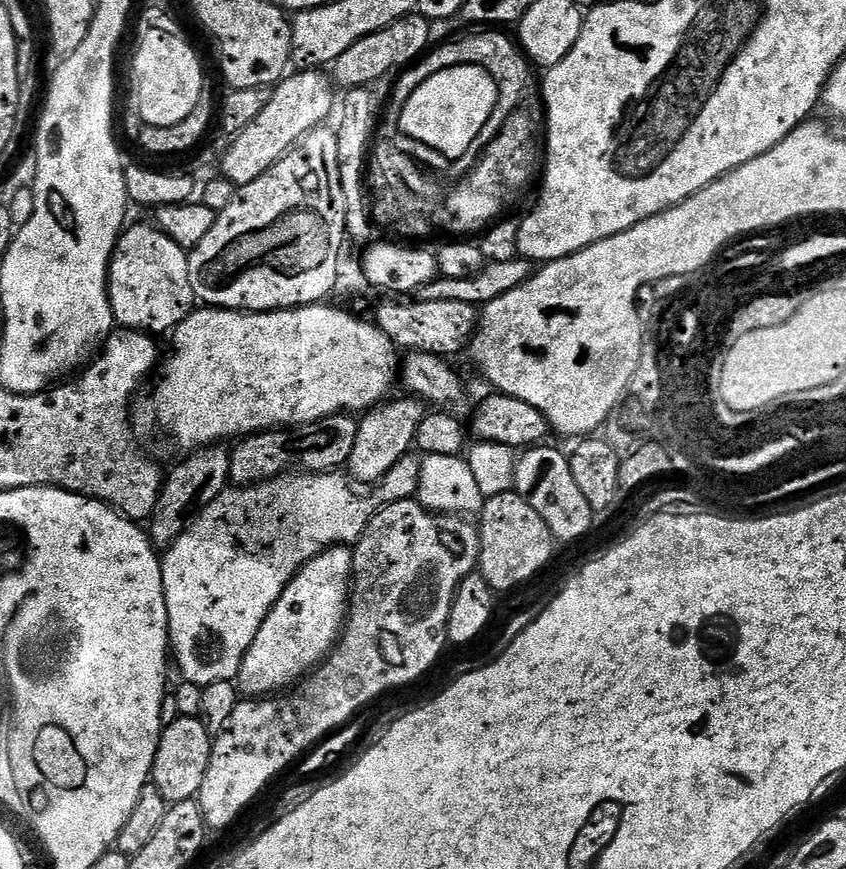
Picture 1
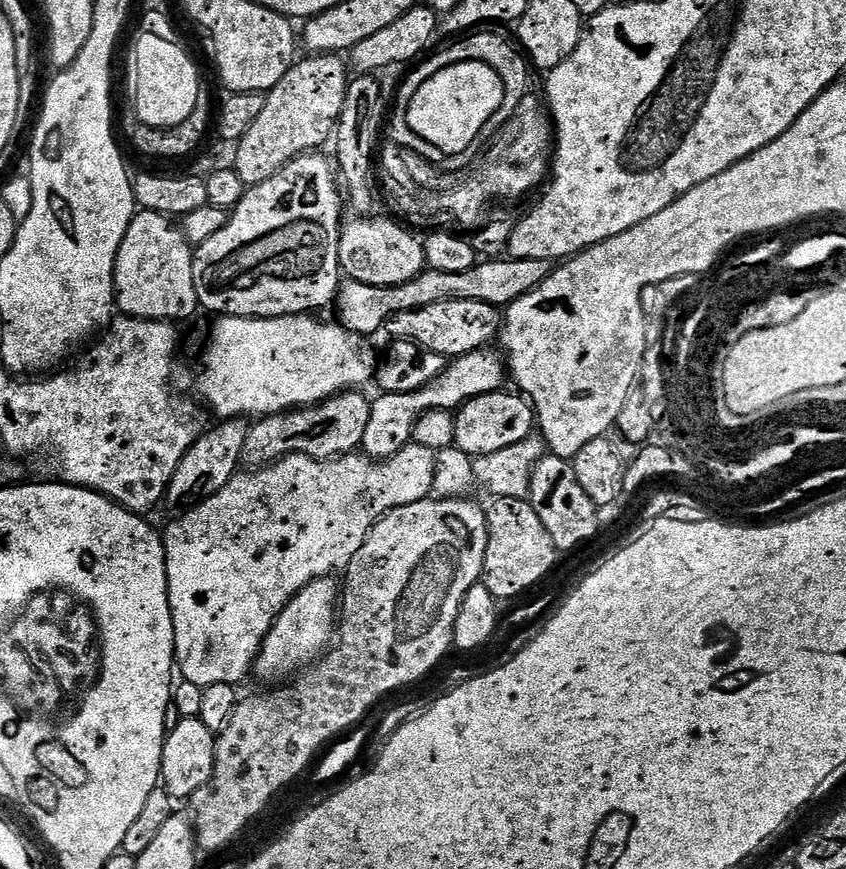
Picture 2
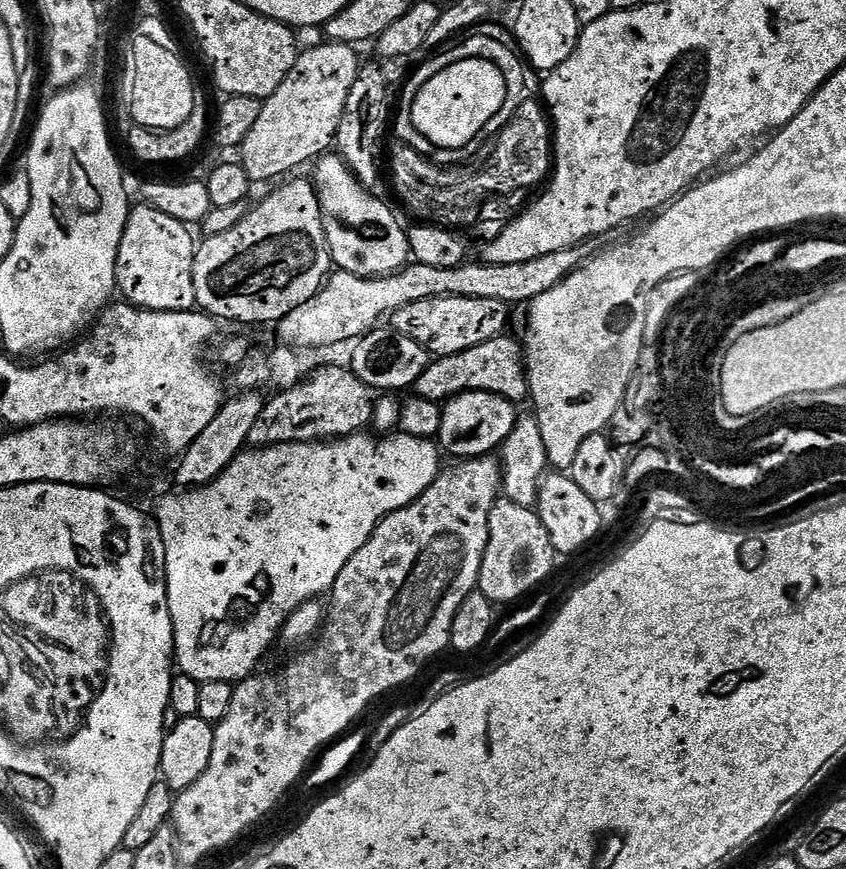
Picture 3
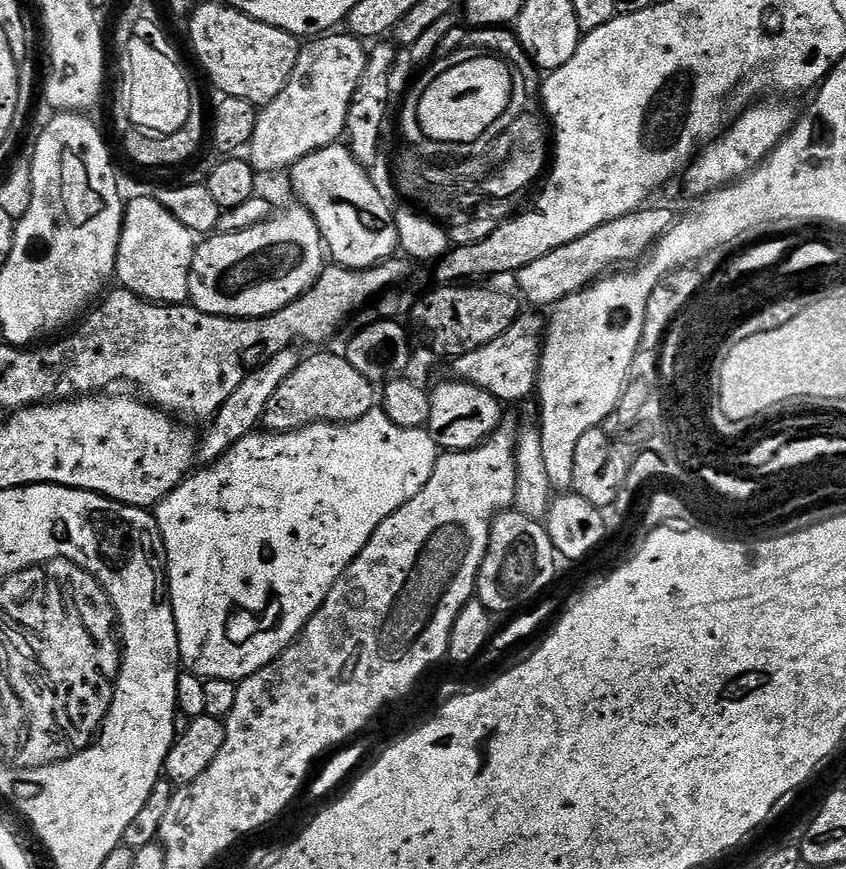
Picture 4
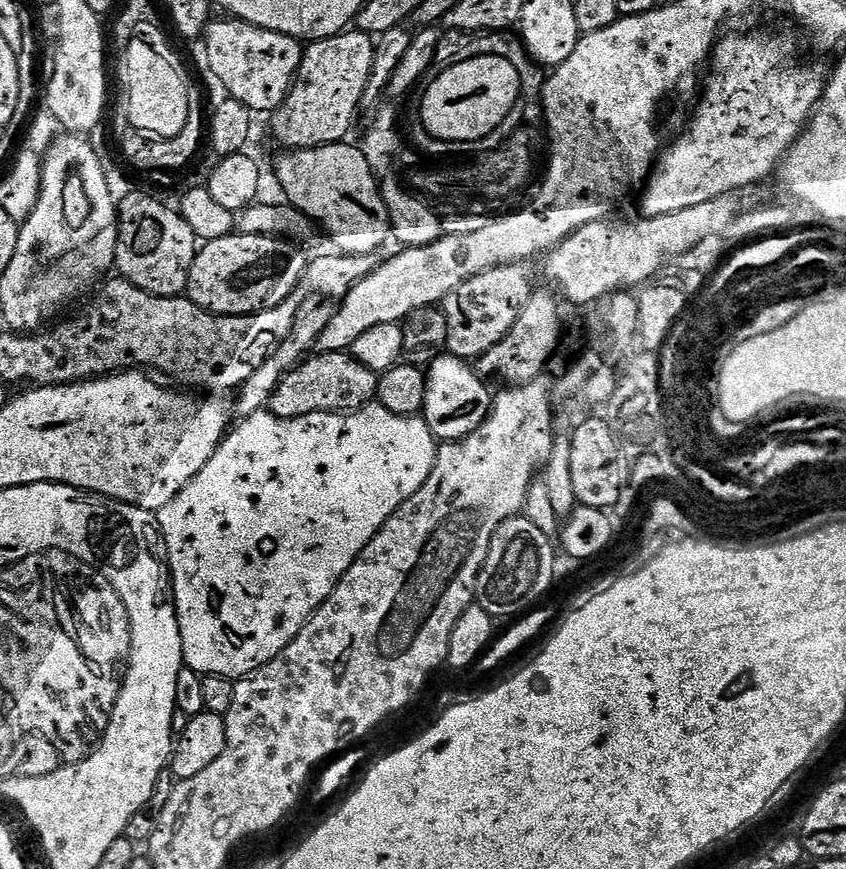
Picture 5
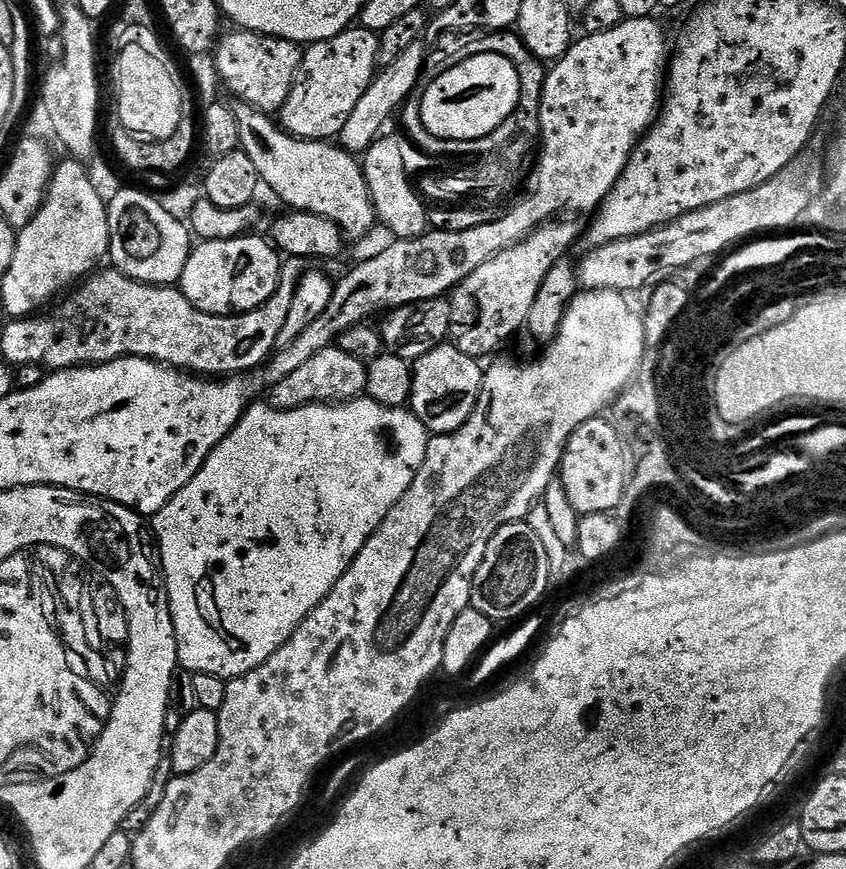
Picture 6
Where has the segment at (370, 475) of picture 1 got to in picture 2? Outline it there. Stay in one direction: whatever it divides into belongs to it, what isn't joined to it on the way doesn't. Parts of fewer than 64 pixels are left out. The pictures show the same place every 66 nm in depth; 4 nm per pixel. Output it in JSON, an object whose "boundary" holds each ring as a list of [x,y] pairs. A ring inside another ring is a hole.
{"boundary":[[[485,346],[470,354],[451,357],[440,376],[422,385],[420,389],[410,393],[385,392],[377,395],[378,398],[372,400],[370,418],[366,422],[366,430],[360,442],[363,455],[370,460],[388,460],[389,457],[398,454],[398,450],[412,443],[414,422],[423,412],[452,412],[470,398],[501,391],[505,387],[504,380],[506,384],[506,361],[503,355],[495,347]]]}

